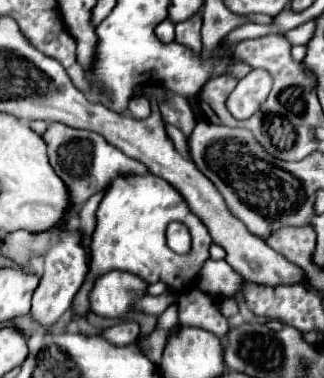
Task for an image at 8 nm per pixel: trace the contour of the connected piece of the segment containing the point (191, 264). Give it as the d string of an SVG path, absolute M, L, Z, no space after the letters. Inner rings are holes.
M152 173L146 175L120 175L110 181L104 189L104 197L96 211L96 231L92 235L92 261L90 271L82 289L74 297L74 311L84 317L88 311L88 291L94 279L106 271L128 271L138 275L146 283L162 281L176 295L192 289L202 265L208 261L208 247L212 239L204 223L188 209L188 203L180 193L168 185L168 181L158 179ZM172 221L180 221L190 229L192 249L186 255L176 255L166 245L166 227Z

